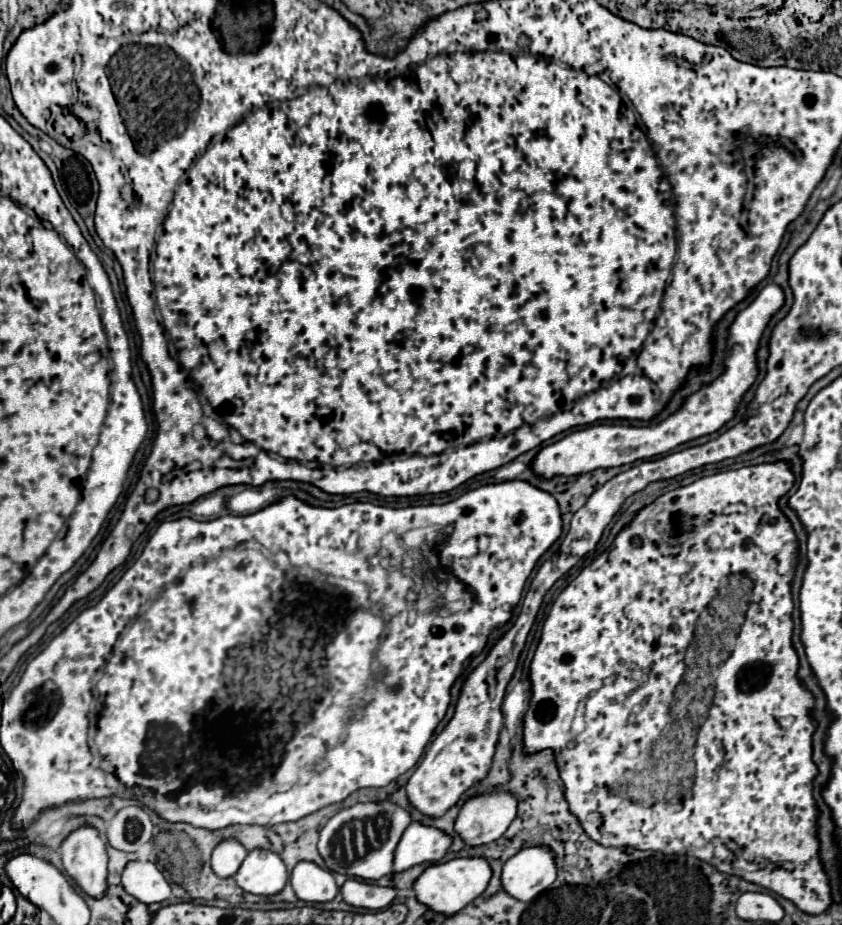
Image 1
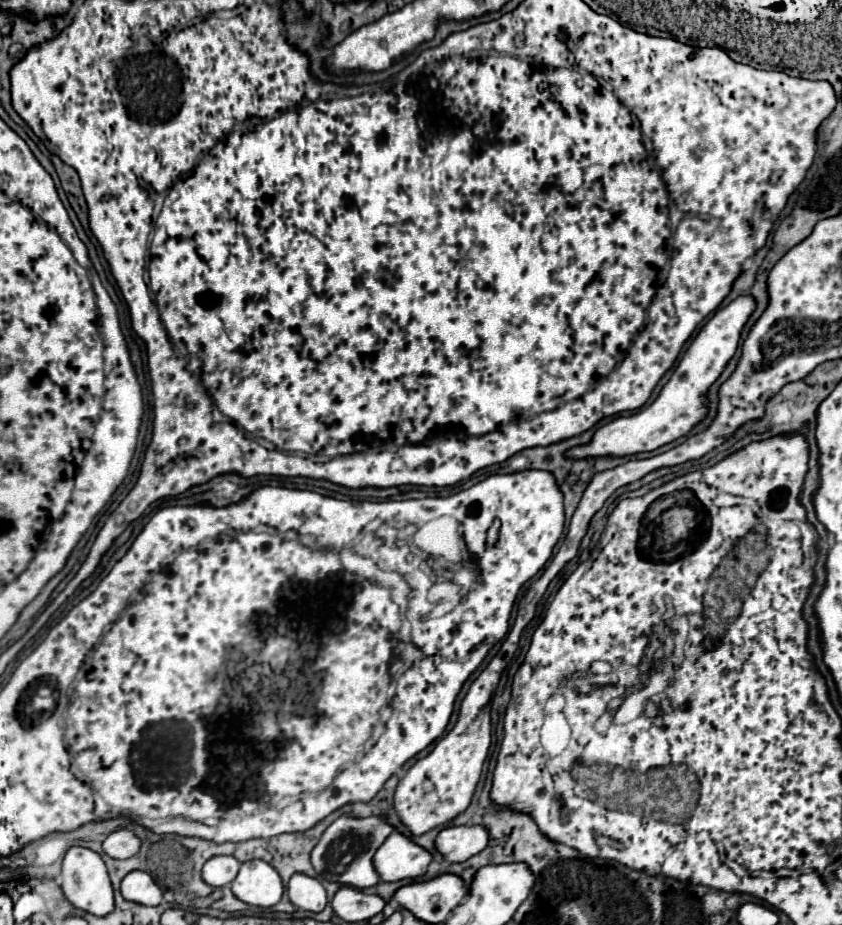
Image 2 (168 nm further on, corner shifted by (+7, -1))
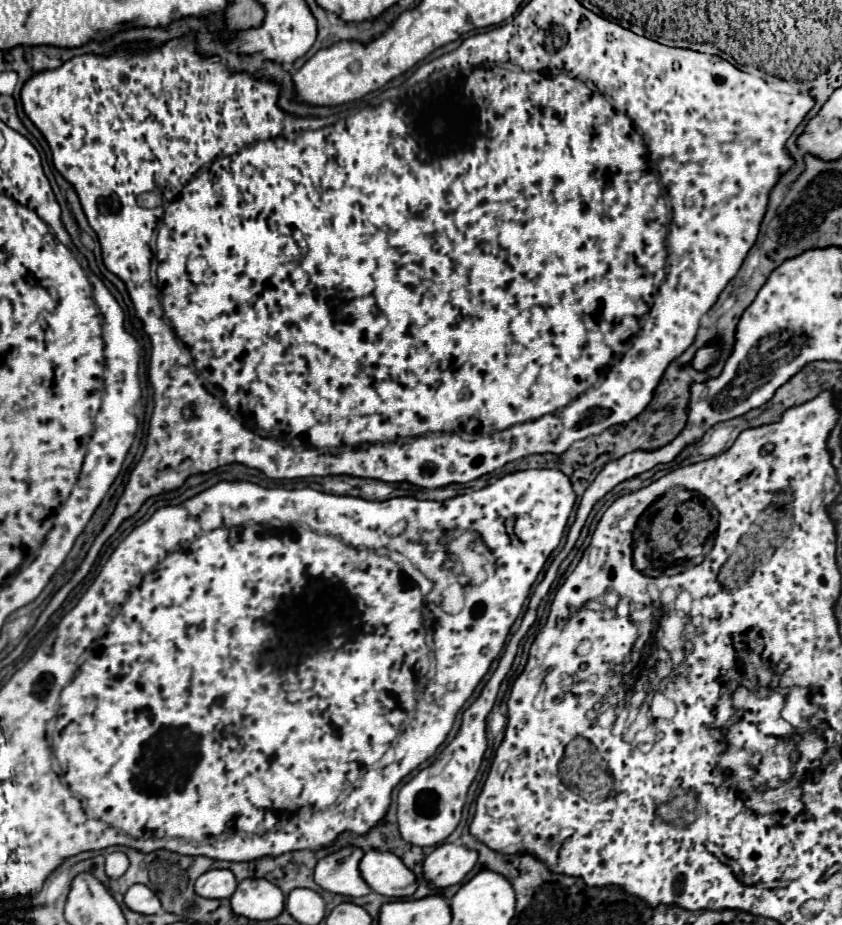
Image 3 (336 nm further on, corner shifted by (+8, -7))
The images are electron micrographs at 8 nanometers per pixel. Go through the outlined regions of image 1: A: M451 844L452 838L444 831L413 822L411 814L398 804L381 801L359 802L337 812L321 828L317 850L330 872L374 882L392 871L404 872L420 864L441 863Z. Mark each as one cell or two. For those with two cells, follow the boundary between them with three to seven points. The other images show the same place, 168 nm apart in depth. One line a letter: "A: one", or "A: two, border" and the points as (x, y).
A: two, border (412, 820), (401, 833), (393, 850), (393, 870)

